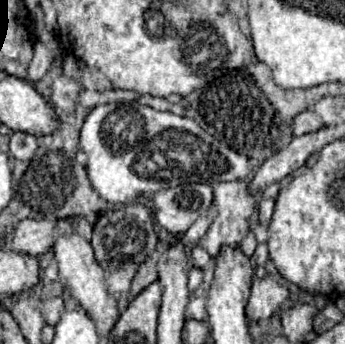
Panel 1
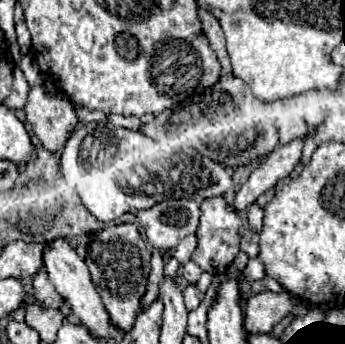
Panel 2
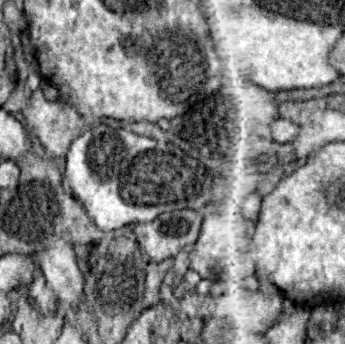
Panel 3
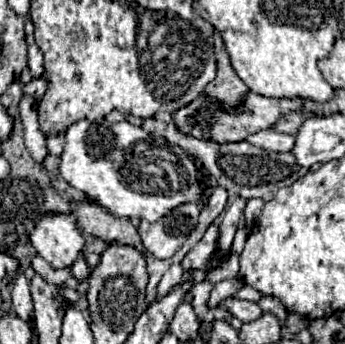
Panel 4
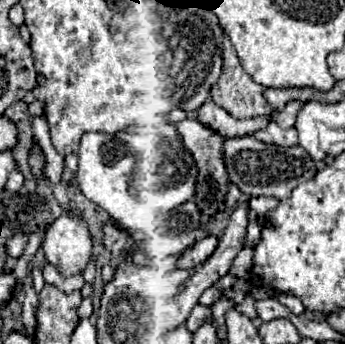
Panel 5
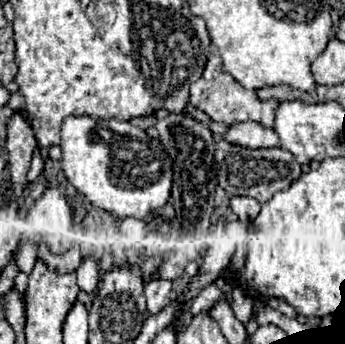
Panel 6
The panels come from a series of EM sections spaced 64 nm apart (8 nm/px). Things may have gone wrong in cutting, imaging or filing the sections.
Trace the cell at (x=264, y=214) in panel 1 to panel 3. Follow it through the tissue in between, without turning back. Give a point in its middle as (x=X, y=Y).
(x=251, y=206)

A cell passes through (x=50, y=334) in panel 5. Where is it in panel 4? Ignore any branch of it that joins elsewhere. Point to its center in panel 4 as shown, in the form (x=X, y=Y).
(x=50, y=307)

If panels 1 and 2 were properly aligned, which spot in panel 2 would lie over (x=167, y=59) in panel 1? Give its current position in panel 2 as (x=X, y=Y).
(x=140, y=81)

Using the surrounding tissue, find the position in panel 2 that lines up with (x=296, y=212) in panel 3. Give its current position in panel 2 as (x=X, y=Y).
(x=301, y=216)

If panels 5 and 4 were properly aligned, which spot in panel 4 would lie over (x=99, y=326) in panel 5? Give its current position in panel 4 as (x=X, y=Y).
(x=90, y=312)

